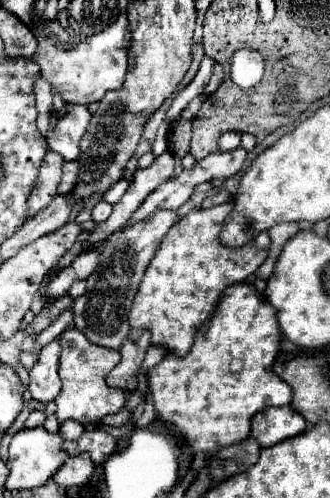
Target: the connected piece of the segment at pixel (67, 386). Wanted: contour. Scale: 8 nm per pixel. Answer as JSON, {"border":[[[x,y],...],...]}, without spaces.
{"border":[[[68,328],[60,336],[62,344],[62,354],[60,354],[60,380],[62,380],[62,390],[56,396],[56,416],[58,422],[62,424],[64,420],[76,420],[80,424],[94,424],[100,422],[102,418],[116,414],[124,406],[124,390],[120,388],[110,388],[106,384],[106,374],[120,362],[120,352],[104,348],[104,346],[94,346],[88,342],[84,334],[78,334],[78,330]]]}

